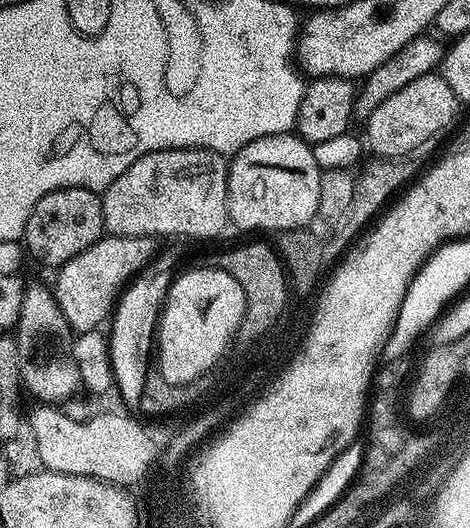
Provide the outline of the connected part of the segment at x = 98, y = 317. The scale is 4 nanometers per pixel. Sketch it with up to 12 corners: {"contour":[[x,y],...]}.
{"contour":[[102,235],[56,269],[74,333],[114,315],[158,255],[152,236]]}

